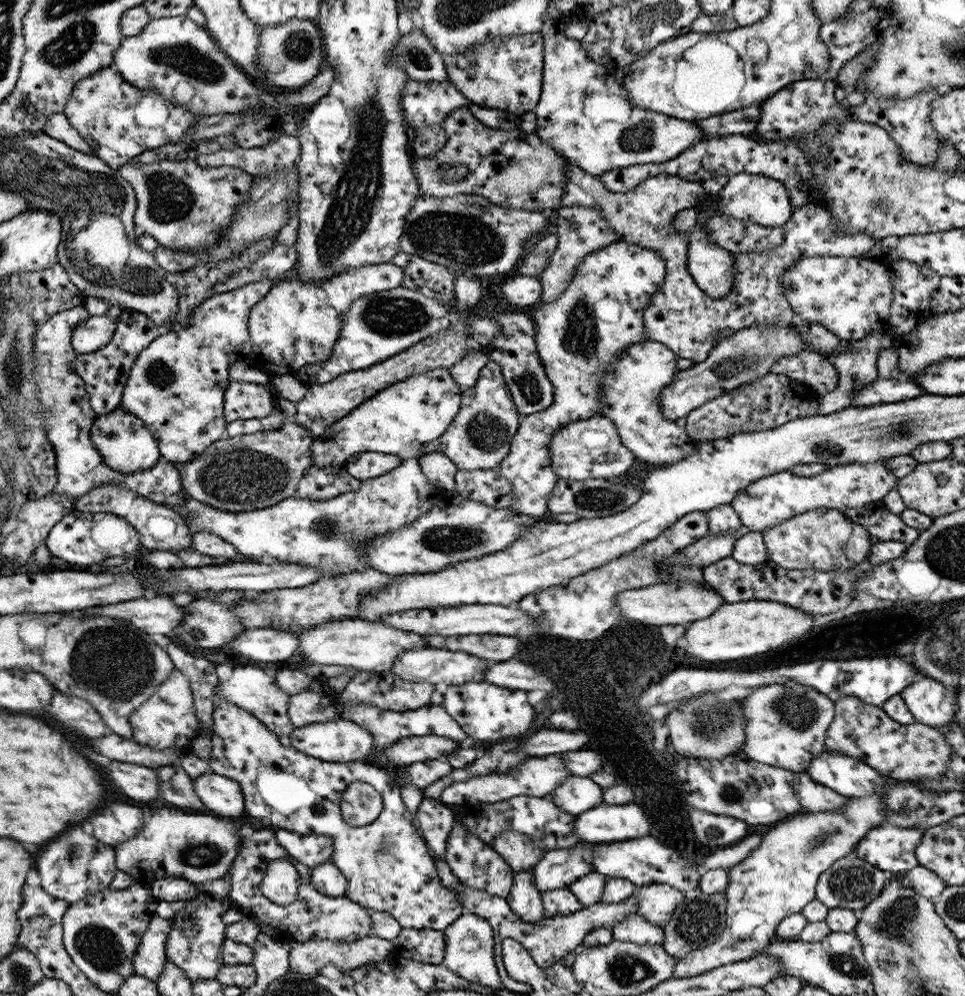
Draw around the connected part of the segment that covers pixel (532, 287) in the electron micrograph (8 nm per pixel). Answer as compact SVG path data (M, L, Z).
M510 276L502 286L502 296L508 304L526 310L537 302L541 302L542 283L538 276Z

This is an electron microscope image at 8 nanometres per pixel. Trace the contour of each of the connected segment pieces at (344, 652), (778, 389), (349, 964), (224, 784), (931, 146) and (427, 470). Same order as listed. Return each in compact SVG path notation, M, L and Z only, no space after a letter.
M357 616L342 617L296 633L300 640L298 652L303 652L312 664L333 664L376 674L392 670L392 665L404 651L431 646L421 634L394 628L384 621L372 622Z
M767 374L763 378L750 381L740 388L722 393L714 400L692 410L686 417L686 434L698 444L738 433L770 430L778 428L790 420L818 414L820 395L804 384L778 374Z
M374 934L354 941L340 941L330 939L308 940L295 943L291 950L291 965L294 971L318 976L324 966L336 966L341 970L356 970L372 962L384 960L394 949L393 941L389 941Z
M207 773L204 776L200 776L193 780L193 788L195 794L198 795L198 798L202 801L205 811L220 817L232 818L238 816L238 819L242 819L242 812L246 814L246 798L243 796L242 788L239 785L238 781L231 780L230 777L222 776L217 773Z
M928 88L914 98L888 100L888 98L880 98L876 94L872 94L872 92L864 92L864 102L858 107L848 108L848 112L851 112L854 120L883 128L900 146L904 160L908 160L916 166L926 166L934 164L936 157L938 157L940 143L947 142L944 138L940 138L940 134L934 130L932 122L930 122L932 101L940 94L942 94L940 90Z
M440 452L422 453L418 457L420 468L424 476L434 484L446 490L454 491L456 488L457 466Z

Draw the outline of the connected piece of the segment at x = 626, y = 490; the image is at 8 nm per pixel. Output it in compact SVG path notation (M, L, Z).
M558 479L556 488L552 488L552 494L548 496L548 509L550 516L557 514L578 514L580 518L595 519L603 516L612 516L620 512L629 510L640 500L640 490L636 490L637 486L628 484L628 482L620 482L616 480L566 480Z

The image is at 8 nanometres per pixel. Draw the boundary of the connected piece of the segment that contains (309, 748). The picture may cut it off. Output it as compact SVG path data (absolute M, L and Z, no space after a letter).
M332 720L326 723L308 724L301 728L294 727L289 737L293 748L325 761L367 761L375 748L371 731L350 720Z

